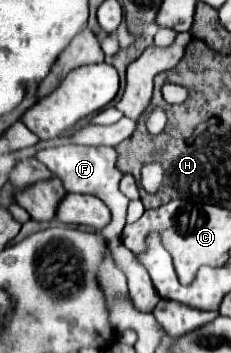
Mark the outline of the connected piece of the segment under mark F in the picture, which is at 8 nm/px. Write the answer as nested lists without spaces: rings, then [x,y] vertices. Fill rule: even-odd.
[[[58,146],[58,148],[46,148],[36,154],[40,162],[44,162],[52,174],[62,178],[66,192],[78,192],[78,194],[92,194],[100,198],[112,212],[112,222],[102,228],[102,234],[106,236],[108,242],[120,238],[122,228],[126,224],[126,208],[128,208],[128,198],[120,192],[118,184],[122,180],[122,172],[116,168],[116,150],[110,146]]]

